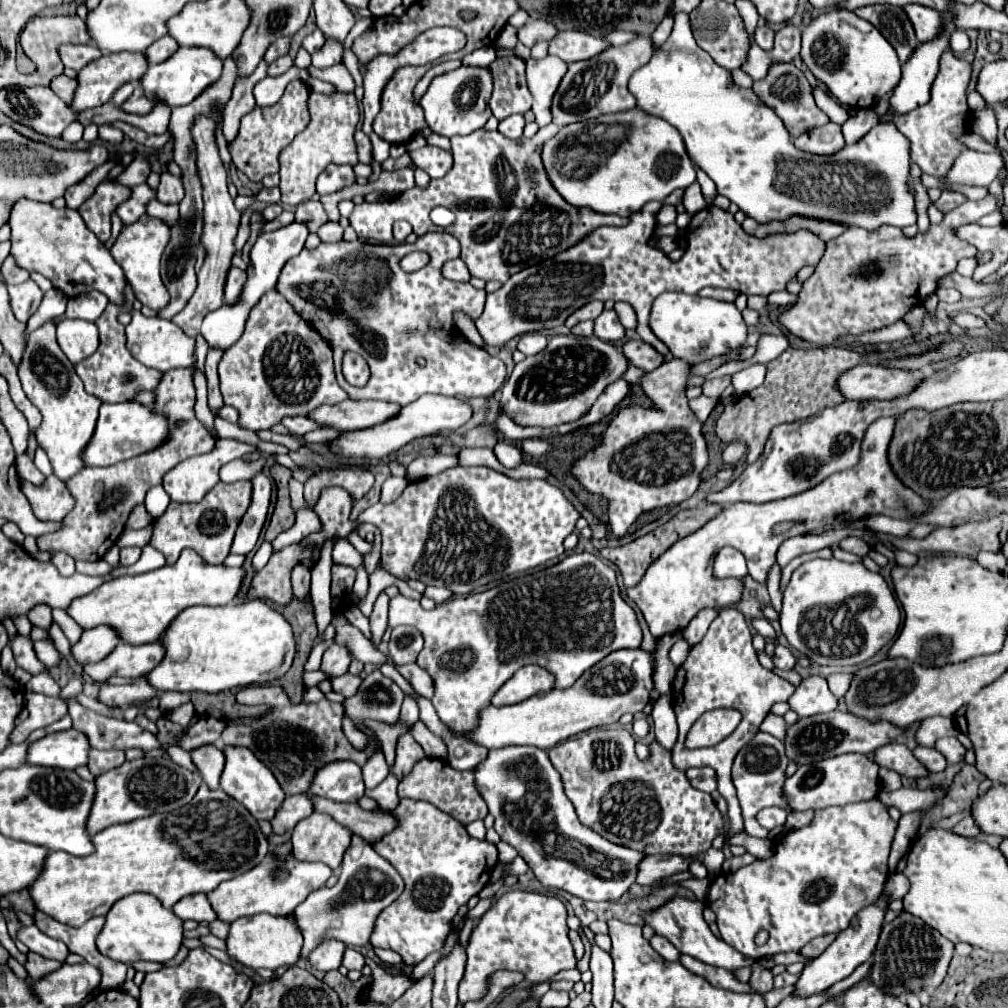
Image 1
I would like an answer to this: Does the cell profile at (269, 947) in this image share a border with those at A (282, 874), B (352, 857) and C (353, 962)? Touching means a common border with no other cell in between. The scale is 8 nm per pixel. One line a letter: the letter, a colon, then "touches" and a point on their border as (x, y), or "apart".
A: touches (259, 913)
B: touches (301, 934)
C: apart

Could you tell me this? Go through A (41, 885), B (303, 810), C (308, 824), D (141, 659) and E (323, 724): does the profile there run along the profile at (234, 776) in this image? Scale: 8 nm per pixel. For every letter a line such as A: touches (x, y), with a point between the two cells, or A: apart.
A: touches (241, 803)
B: touches (279, 809)
C: apart
D: apart
E: touches (261, 762)

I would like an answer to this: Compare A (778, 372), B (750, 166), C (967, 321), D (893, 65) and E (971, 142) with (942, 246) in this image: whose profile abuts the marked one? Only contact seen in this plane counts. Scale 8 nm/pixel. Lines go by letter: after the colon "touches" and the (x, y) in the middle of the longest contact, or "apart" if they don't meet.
A: touches (825, 345)
B: touches (875, 228)
C: apart
D: apart
E: apart

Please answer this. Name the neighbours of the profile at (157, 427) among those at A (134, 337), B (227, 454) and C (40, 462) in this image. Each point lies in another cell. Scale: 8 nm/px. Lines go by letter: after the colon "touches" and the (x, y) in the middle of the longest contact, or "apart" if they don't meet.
A: apart
B: apart
C: apart

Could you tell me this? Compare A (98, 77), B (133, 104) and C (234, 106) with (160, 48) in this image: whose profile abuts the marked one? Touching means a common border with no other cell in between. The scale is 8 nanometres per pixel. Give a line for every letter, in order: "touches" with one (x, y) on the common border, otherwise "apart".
A: touches (146, 58)
B: apart
C: apart

